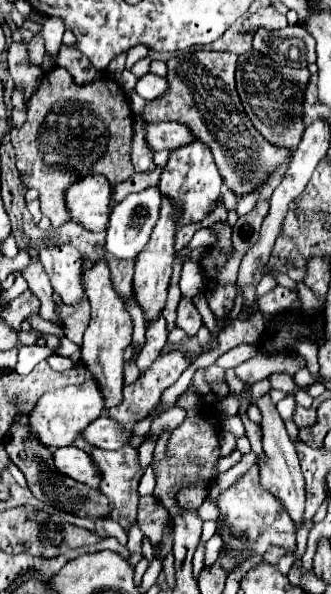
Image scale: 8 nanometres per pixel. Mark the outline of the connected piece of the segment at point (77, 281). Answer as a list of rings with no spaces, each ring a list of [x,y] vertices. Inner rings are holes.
[[[72,245],[40,247],[40,263],[50,277],[54,291],[66,305],[80,305],[84,299],[82,257]]]

